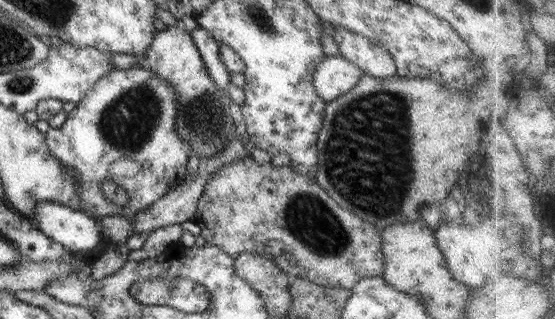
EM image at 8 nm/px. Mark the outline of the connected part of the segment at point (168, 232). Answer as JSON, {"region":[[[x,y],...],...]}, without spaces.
{"region":[[[171,224],[153,230],[147,234],[146,242],[140,250],[131,250],[127,256],[132,260],[144,260],[144,258],[156,258],[164,254],[164,250],[171,244],[178,243],[185,230],[181,224]]]}

